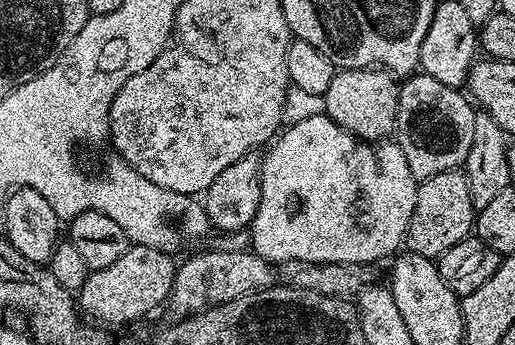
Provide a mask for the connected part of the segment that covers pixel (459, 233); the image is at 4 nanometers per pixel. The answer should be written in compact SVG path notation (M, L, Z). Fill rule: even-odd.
M459 169L441 171L441 175L433 175L420 181L415 191L413 211L407 219L406 248L417 255L437 259L445 251L449 251L453 243L461 243L472 236L475 215L469 183L463 171Z

